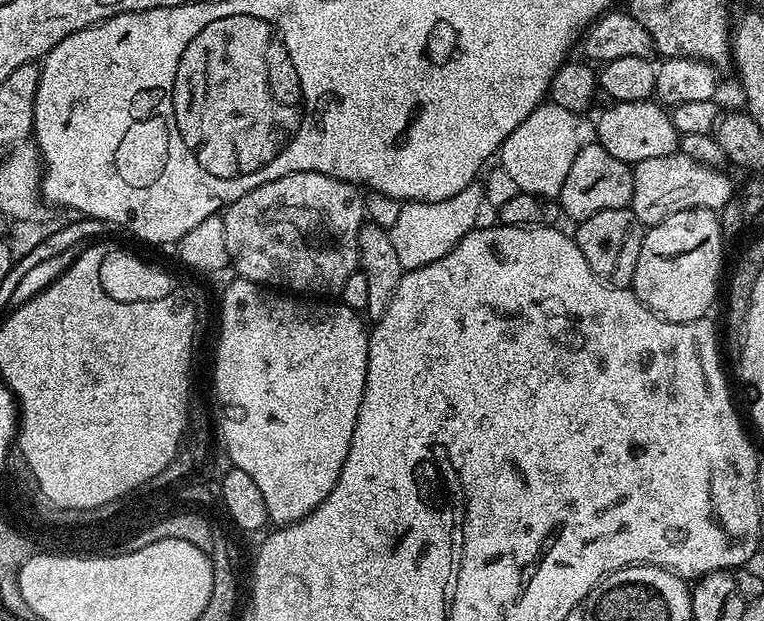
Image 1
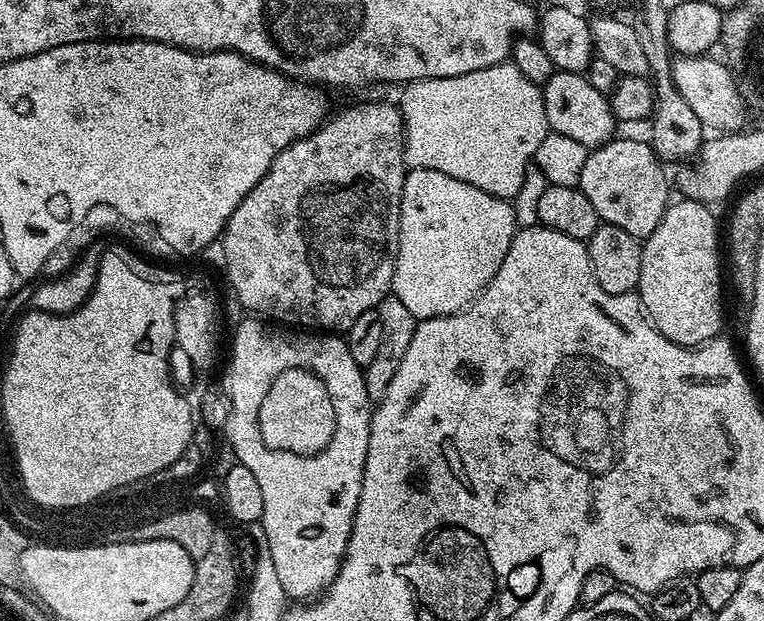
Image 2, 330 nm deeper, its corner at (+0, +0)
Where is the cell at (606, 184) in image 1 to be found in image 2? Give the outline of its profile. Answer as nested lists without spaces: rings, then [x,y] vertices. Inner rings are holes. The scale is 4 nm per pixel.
[[[613,138],[589,151],[578,187],[590,198],[590,206],[594,206],[603,223],[618,226],[631,236],[646,238],[662,222],[670,203],[670,180],[660,165],[662,160],[651,143]]]

